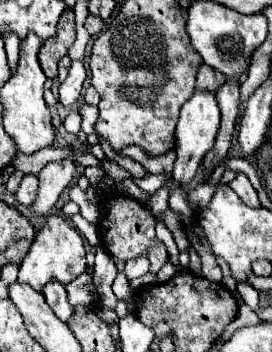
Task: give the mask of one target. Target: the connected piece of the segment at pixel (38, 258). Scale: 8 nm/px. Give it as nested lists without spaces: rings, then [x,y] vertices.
[[[50,215],[46,225],[36,233],[36,239],[20,265],[18,283],[26,283],[36,291],[42,291],[48,281],[70,283],[86,271],[86,249],[80,233],[60,215]]]

